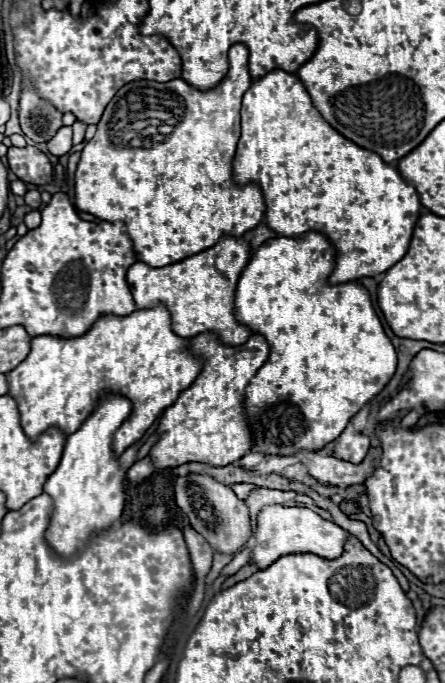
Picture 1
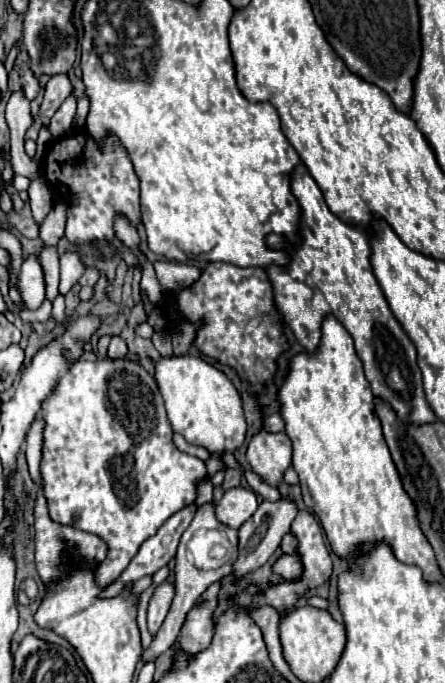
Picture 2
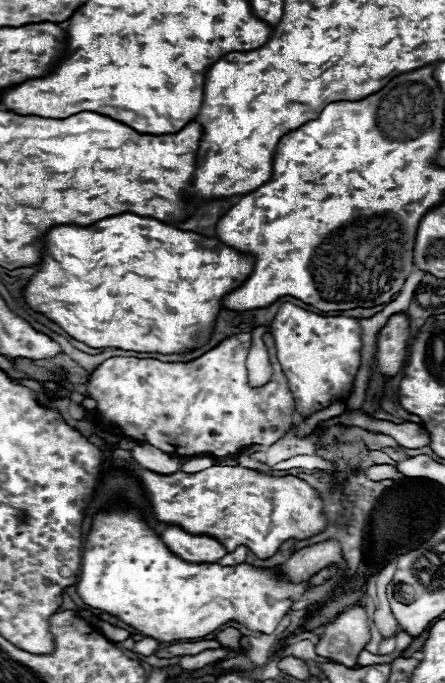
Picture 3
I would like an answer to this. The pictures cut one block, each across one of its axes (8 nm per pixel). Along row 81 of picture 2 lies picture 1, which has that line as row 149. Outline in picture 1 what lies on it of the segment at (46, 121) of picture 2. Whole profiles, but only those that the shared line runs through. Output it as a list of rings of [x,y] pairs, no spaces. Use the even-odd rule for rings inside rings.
[[[62,126],[58,130],[58,134],[48,142],[48,150],[54,156],[64,156],[64,154],[68,154],[70,148],[72,148],[72,128],[70,126]]]

